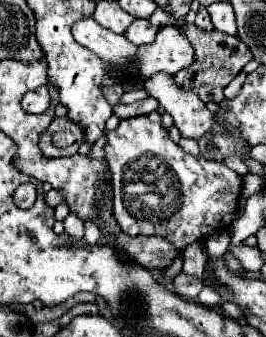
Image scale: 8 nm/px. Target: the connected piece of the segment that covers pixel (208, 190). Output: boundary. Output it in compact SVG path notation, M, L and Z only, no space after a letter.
M154 111L148 115L122 119L114 131L108 131L104 151L112 169L114 217L126 235L160 235L176 245L178 251L184 251L190 243L202 241L208 235L228 229L230 223L236 219L240 177L224 163L206 161L204 157L192 157L180 145L172 143L168 131L160 123L160 113Z

